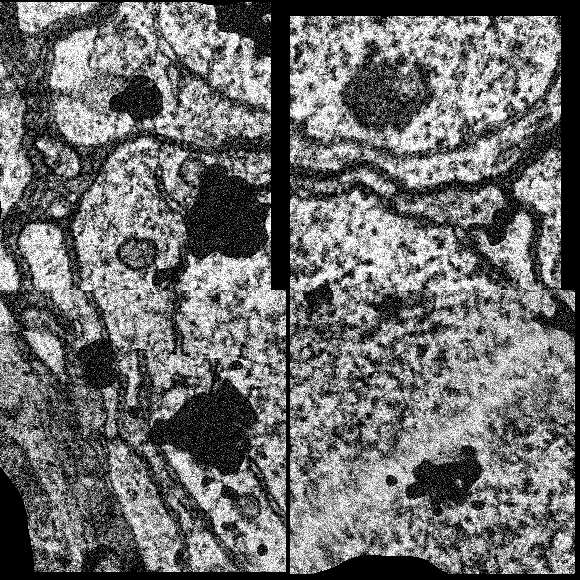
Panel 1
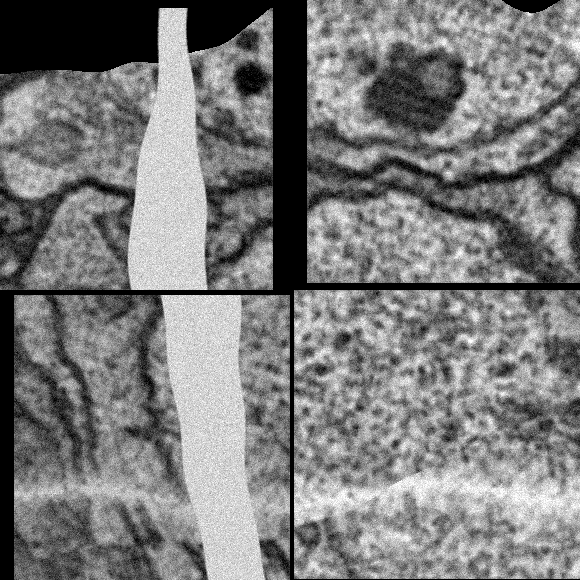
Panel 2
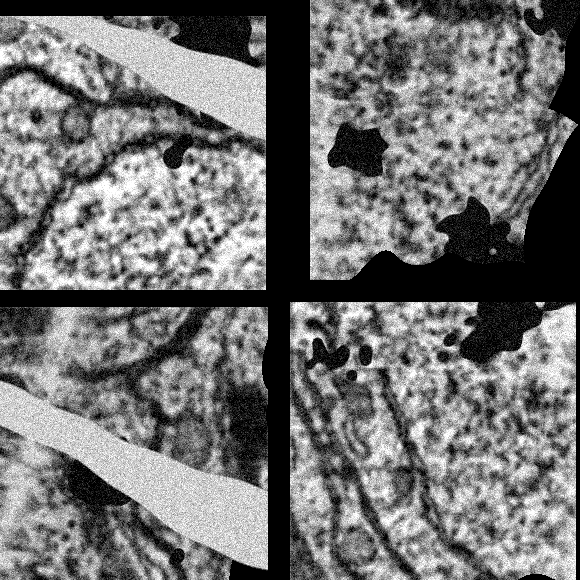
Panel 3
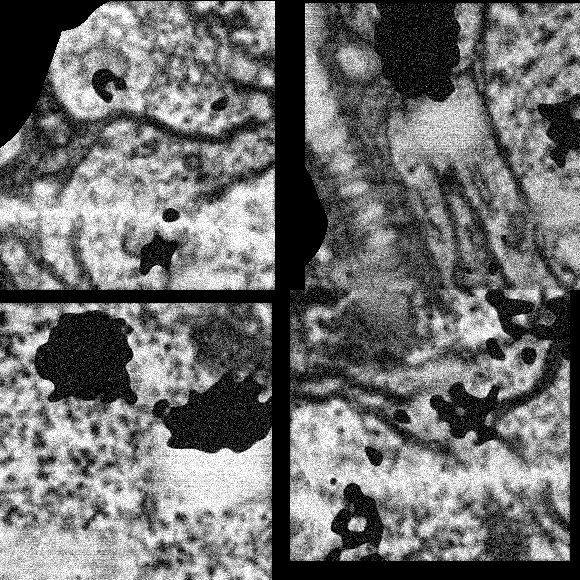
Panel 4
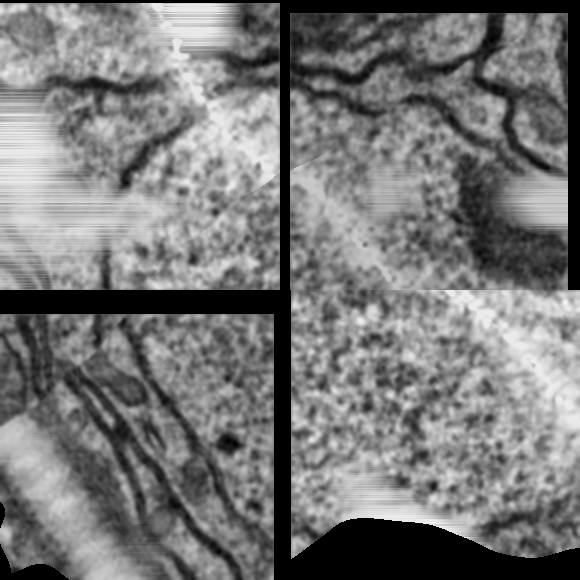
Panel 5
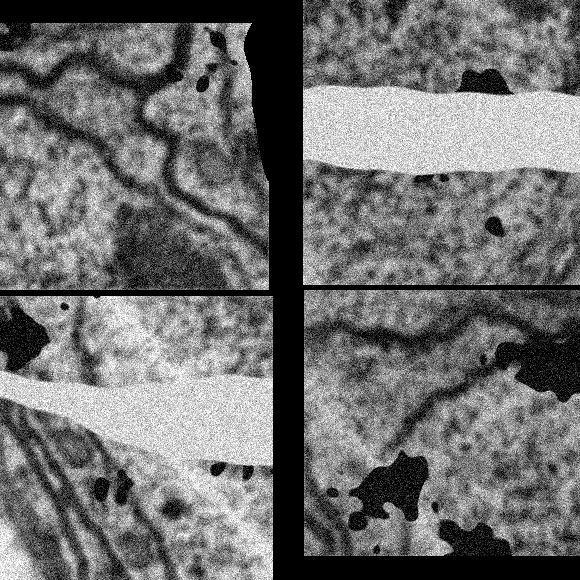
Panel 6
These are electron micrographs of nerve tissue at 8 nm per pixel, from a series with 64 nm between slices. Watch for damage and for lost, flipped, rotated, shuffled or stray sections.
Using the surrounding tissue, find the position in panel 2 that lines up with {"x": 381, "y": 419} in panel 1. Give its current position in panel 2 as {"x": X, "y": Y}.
{"x": 377, "y": 447}

